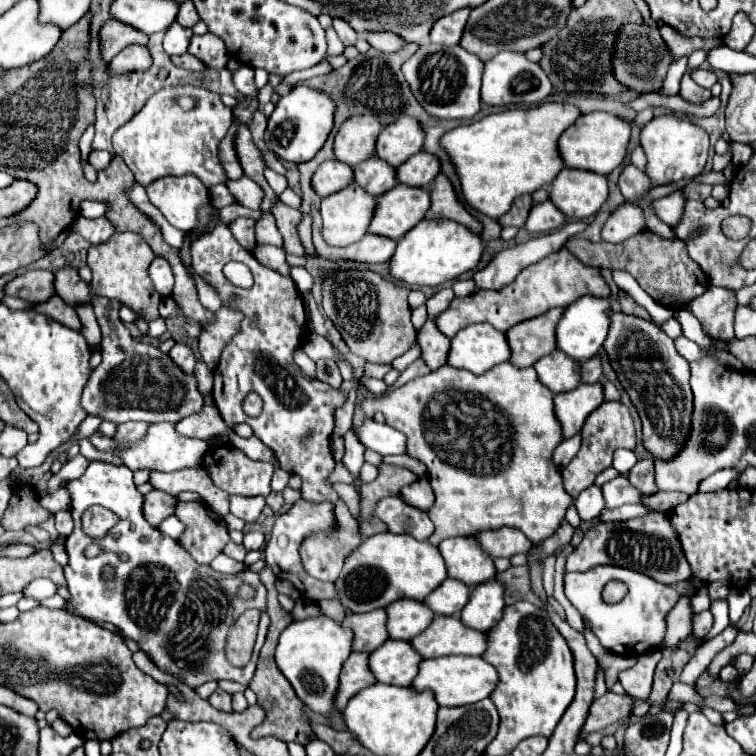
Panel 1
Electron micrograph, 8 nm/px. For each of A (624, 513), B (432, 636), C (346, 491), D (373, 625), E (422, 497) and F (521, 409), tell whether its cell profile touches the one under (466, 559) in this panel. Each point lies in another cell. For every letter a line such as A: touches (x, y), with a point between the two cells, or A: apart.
A: apart
B: apart
C: apart
D: apart
E: apart
F: touches (456, 536)

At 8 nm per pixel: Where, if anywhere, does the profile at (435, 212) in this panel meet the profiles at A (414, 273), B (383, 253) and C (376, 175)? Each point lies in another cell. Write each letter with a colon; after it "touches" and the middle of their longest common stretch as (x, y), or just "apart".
A: touches (456, 222)
B: apart
C: apart

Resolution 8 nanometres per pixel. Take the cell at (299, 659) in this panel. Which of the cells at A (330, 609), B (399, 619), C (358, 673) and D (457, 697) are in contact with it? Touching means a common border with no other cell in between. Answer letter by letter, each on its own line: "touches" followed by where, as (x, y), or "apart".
A: touches (331, 618)
B: apart
C: touches (339, 680)
D: apart

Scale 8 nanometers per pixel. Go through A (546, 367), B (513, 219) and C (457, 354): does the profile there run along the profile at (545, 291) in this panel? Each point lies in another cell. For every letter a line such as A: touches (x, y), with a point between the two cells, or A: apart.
A: apart
B: apart
C: touches (476, 323)

